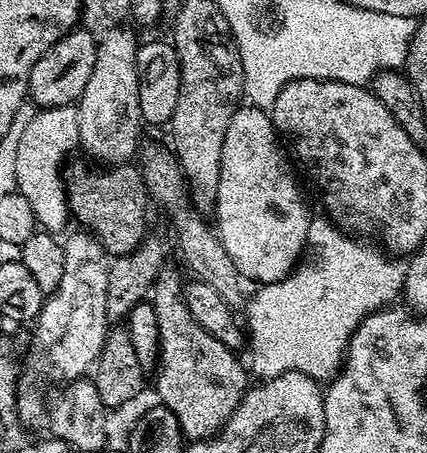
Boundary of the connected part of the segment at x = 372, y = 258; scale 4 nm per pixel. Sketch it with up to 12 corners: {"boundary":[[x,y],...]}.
{"boundary":[[314,215],[313,258],[246,301],[252,375],[338,375],[407,264]]}

